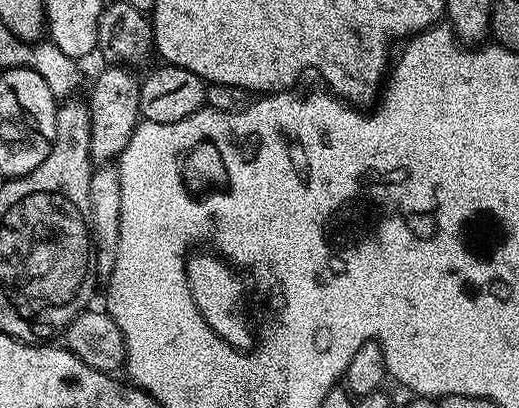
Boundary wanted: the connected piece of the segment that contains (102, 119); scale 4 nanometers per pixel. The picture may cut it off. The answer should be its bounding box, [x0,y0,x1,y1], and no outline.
[86,65,140,165]

